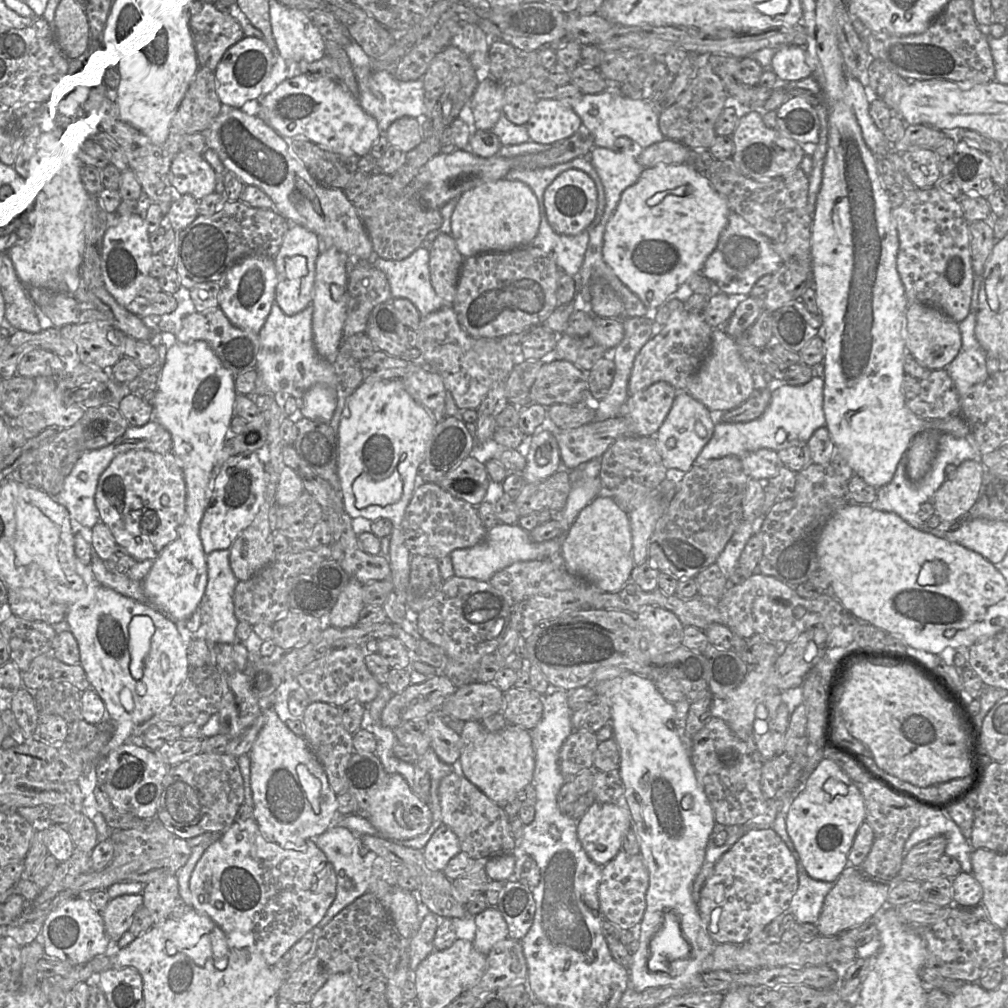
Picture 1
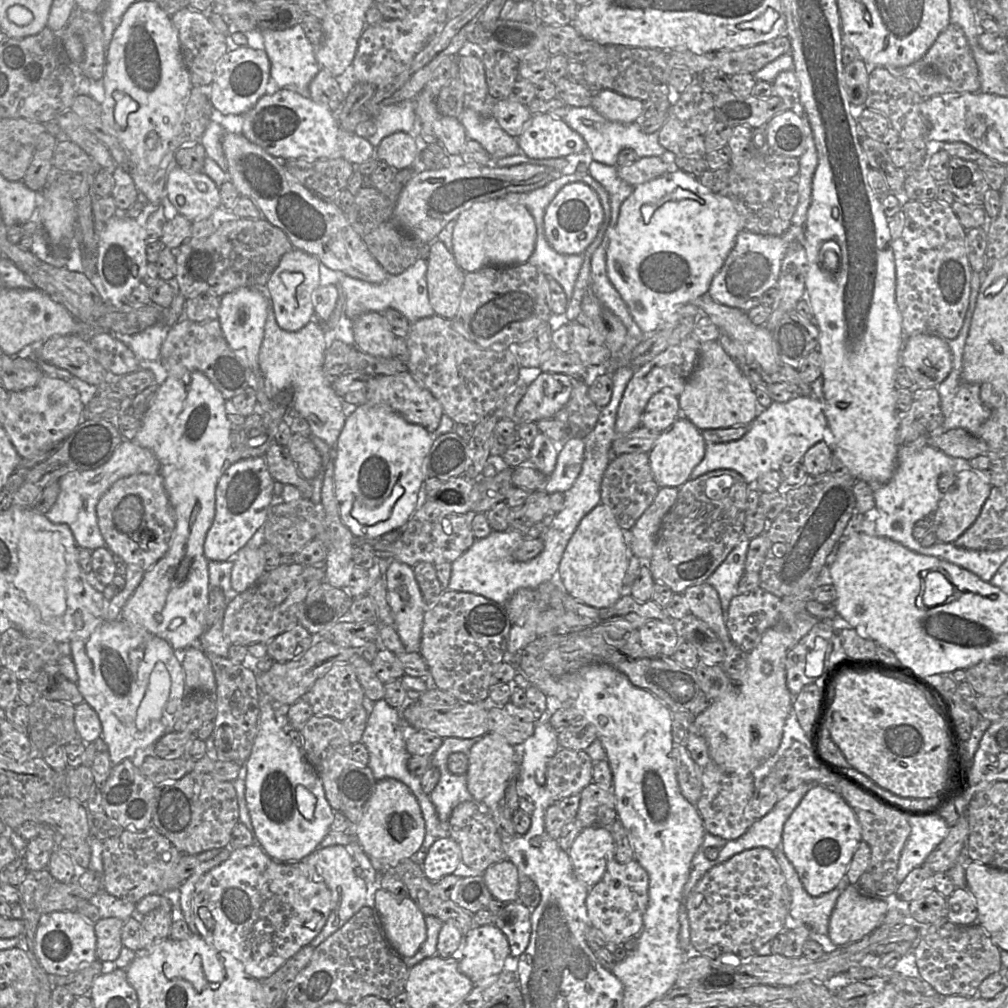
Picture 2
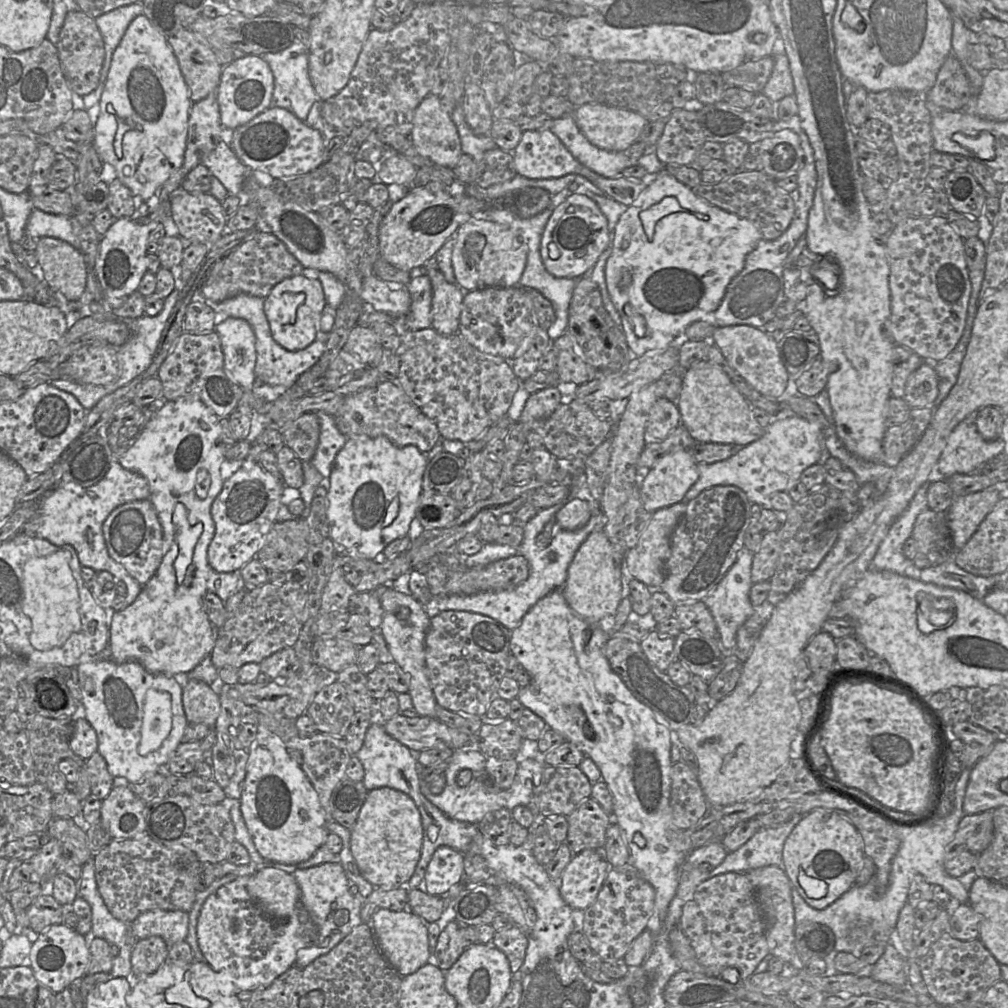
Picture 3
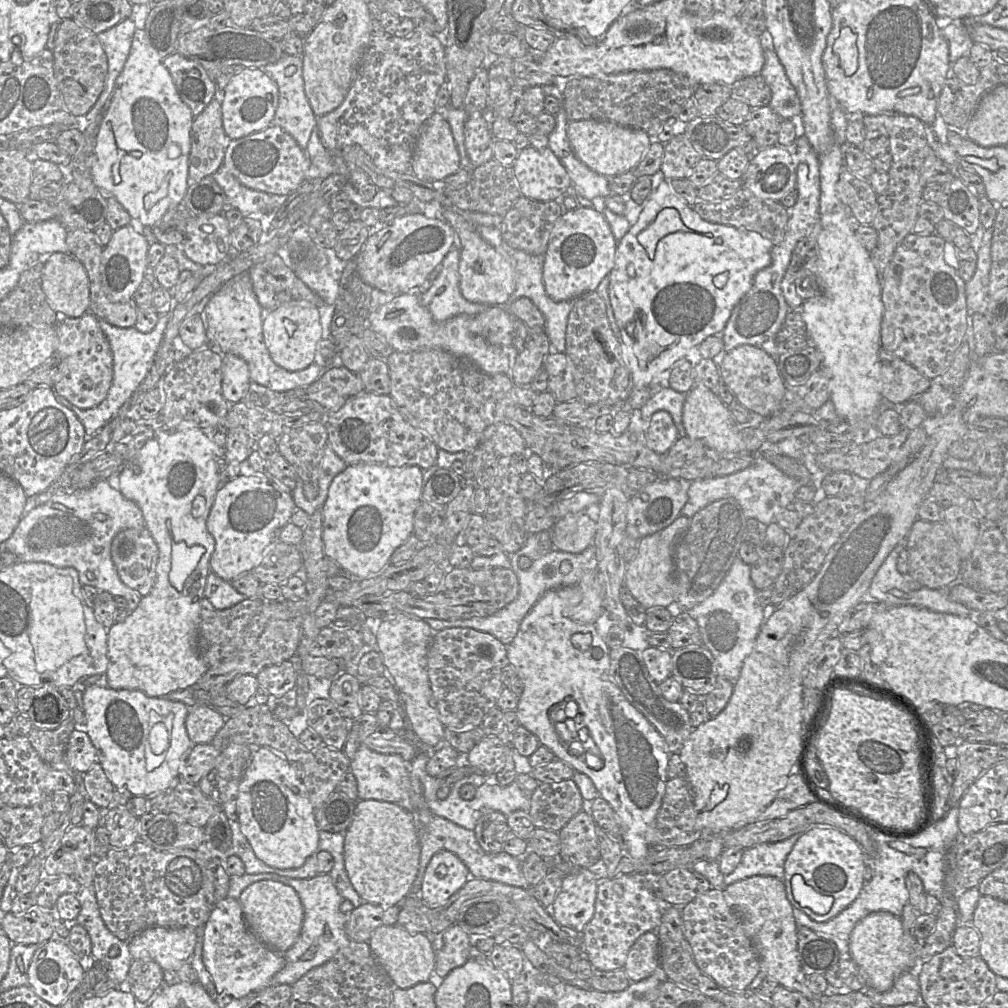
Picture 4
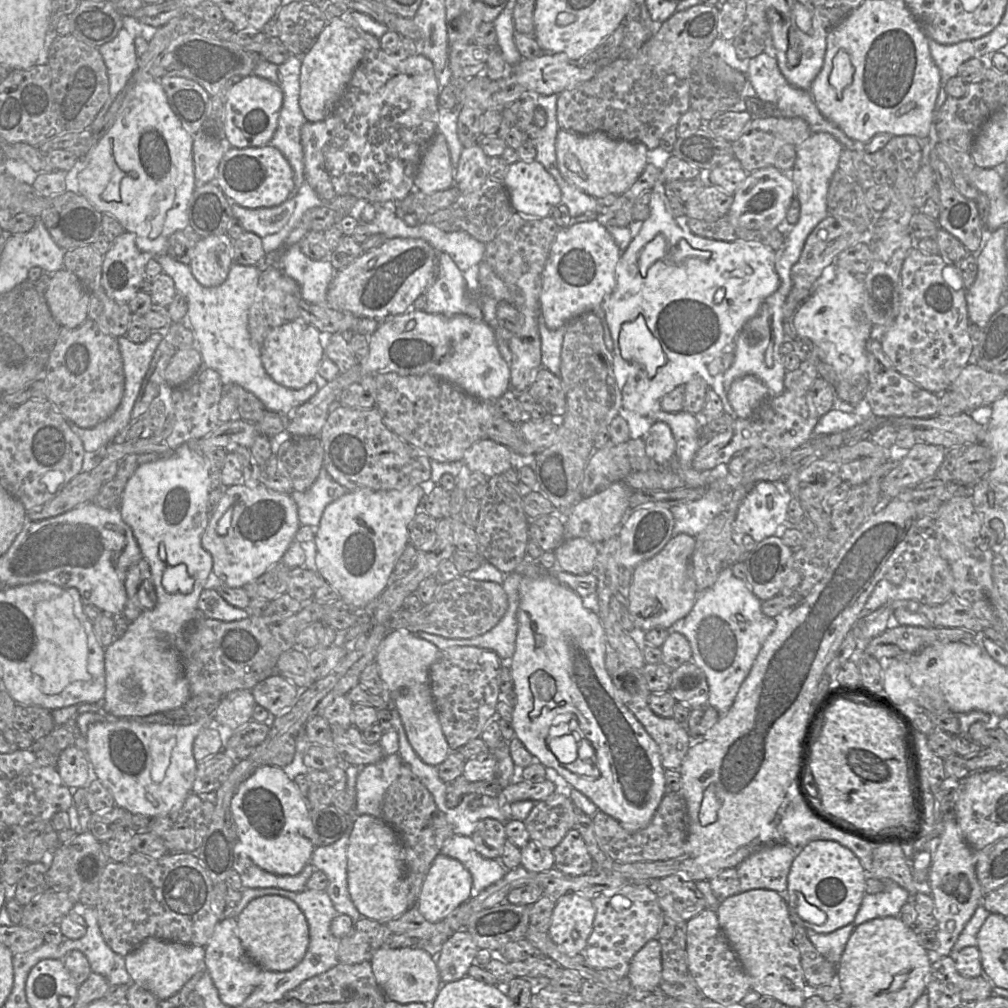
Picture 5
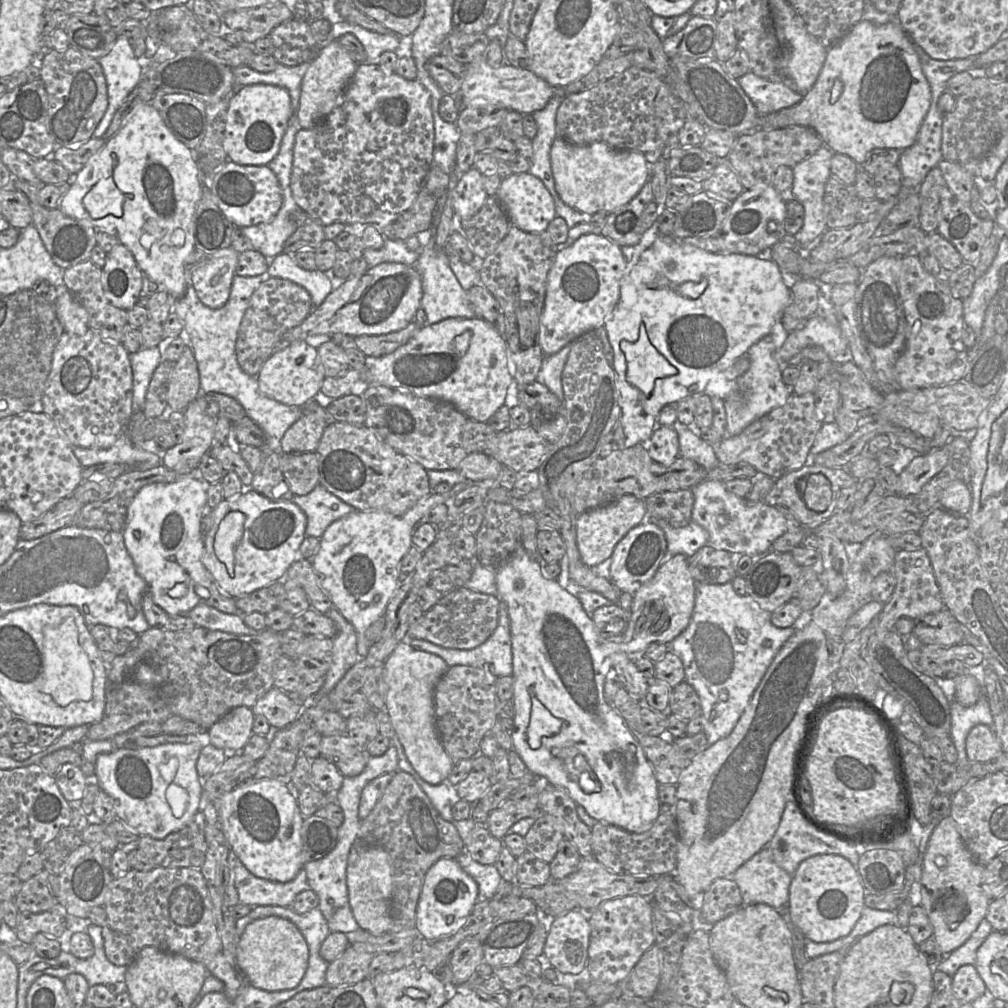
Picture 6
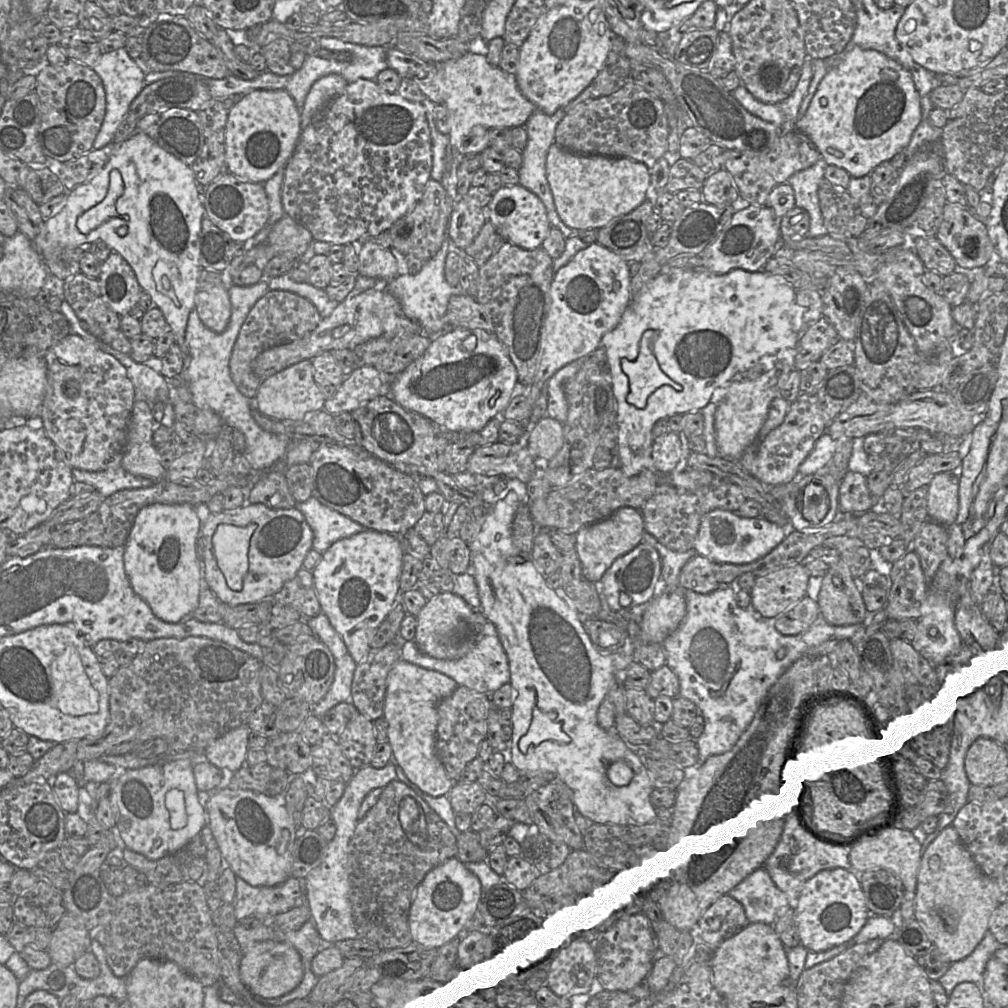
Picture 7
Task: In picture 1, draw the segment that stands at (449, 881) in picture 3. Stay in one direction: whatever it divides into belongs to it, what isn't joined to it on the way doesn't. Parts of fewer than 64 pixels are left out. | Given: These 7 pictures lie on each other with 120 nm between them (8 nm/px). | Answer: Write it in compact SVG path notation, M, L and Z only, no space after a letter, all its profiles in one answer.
M442 824L427 842L423 856L430 869L444 871L448 862L460 851L457 835L448 826Z

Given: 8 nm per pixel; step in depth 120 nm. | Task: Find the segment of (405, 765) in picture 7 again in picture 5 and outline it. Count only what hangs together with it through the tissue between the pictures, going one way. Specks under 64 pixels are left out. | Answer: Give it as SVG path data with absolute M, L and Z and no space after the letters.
M406 629L390 630L382 640L376 663L382 680L400 714L407 738L423 762L439 766L451 752L443 734L430 688L429 671L439 649Z

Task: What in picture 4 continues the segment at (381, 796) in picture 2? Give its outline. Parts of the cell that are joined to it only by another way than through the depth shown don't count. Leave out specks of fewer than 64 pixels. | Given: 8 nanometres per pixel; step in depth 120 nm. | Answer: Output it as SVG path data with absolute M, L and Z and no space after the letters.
M373 799L358 800L350 827L345 832L344 860L348 877L364 902L389 908L400 906L410 894L420 861L420 840L416 818L393 802Z

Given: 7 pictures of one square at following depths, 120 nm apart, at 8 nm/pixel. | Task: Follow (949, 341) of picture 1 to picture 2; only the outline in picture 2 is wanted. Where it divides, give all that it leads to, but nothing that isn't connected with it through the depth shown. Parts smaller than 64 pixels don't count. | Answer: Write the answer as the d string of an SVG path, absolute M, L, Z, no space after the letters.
M936 334L906 337L901 361L914 382L914 388L938 388L952 369L948 341Z

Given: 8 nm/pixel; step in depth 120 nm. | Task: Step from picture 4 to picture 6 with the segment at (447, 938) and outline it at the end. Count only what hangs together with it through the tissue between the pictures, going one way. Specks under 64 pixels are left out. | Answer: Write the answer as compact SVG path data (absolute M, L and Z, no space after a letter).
M468 937L452 952L448 964L452 972L452 983L462 984L470 979L484 961L481 942L477 937Z

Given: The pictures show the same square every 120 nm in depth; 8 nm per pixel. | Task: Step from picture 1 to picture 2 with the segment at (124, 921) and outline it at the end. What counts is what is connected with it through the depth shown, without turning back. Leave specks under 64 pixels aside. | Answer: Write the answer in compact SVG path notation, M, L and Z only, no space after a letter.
M100 918L95 924L97 960L116 961L122 942L121 933L124 922L118 918Z

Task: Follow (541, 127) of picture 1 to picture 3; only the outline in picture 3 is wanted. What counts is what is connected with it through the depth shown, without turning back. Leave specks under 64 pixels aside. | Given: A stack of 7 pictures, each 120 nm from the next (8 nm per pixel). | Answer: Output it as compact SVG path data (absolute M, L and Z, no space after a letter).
M550 129L524 131L513 151L513 160L517 174L528 179L560 178L567 174L578 174L587 179L593 173L597 174L576 160Z

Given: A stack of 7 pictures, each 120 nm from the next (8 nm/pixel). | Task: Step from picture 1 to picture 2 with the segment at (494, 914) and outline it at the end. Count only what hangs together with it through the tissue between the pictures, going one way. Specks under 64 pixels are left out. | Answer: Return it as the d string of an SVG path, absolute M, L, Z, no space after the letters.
M495 924L474 926L465 939L458 966L474 986L483 979L497 977L504 970L510 946L505 934Z

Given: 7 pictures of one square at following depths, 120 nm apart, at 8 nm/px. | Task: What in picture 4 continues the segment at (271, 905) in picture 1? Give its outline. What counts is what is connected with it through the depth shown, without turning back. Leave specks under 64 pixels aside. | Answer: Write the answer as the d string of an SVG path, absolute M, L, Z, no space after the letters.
M230 896L215 903L209 919L203 927L203 963L215 985L217 996L229 996L240 999L249 993L257 993L270 985L271 979L284 965L284 953L280 953L263 944L248 928L240 901Z

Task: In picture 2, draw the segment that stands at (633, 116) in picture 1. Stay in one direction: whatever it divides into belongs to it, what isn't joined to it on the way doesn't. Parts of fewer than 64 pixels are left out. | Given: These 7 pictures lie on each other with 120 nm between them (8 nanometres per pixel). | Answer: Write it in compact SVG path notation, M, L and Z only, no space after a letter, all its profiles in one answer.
M552 98L546 103L548 113L563 120L584 139L592 154L592 160L618 167L619 152L624 148L630 148L634 150L638 158L657 156L661 157L668 164L674 165L676 156L661 146L658 140L658 133L644 132L639 121L630 124L612 122L600 115L591 105L572 107L557 98Z

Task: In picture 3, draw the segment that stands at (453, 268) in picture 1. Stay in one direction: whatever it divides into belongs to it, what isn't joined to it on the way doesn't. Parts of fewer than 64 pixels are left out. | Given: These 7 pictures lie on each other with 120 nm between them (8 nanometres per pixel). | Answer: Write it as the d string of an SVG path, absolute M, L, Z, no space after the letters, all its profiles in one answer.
M438 268L426 270L426 274L432 286L432 327L445 336L458 333L465 292L449 283Z

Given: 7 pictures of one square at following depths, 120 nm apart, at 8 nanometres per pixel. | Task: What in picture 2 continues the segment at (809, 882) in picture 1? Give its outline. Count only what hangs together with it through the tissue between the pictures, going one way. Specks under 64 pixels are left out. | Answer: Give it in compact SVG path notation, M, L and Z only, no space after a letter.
M782 841L774 854L790 893L788 924L807 925L815 933L828 935L829 920L837 898L849 884L846 875L833 890L814 897L804 889L795 868L783 851Z

